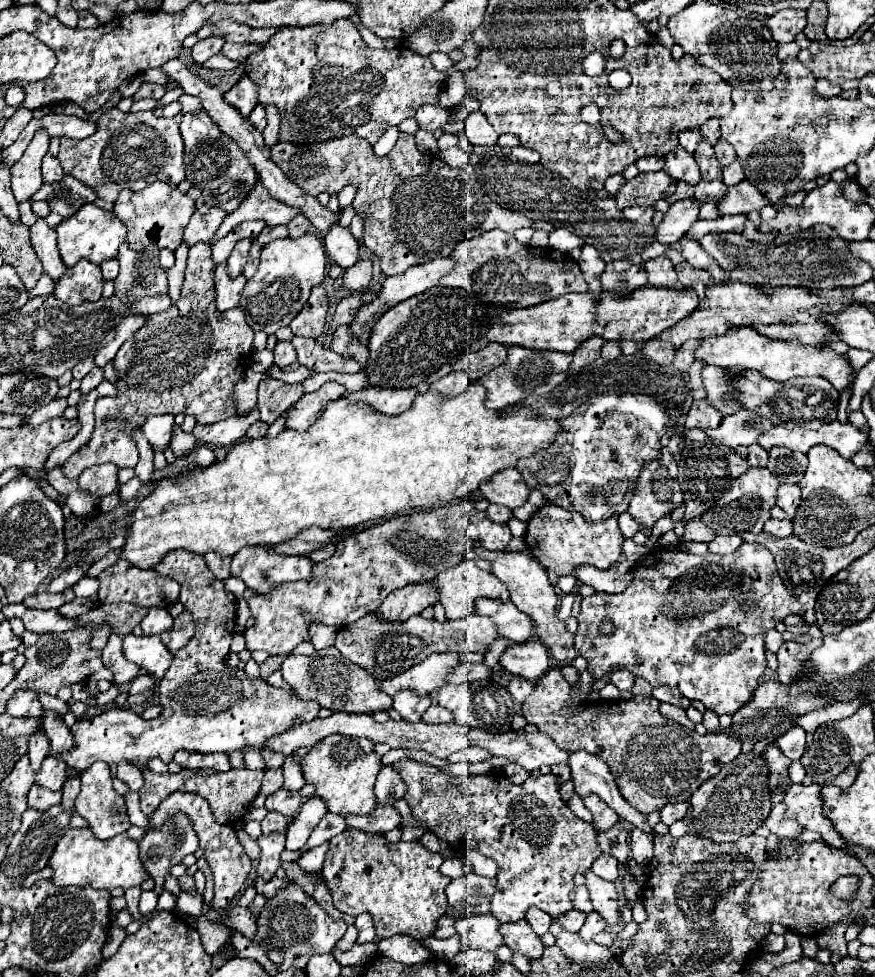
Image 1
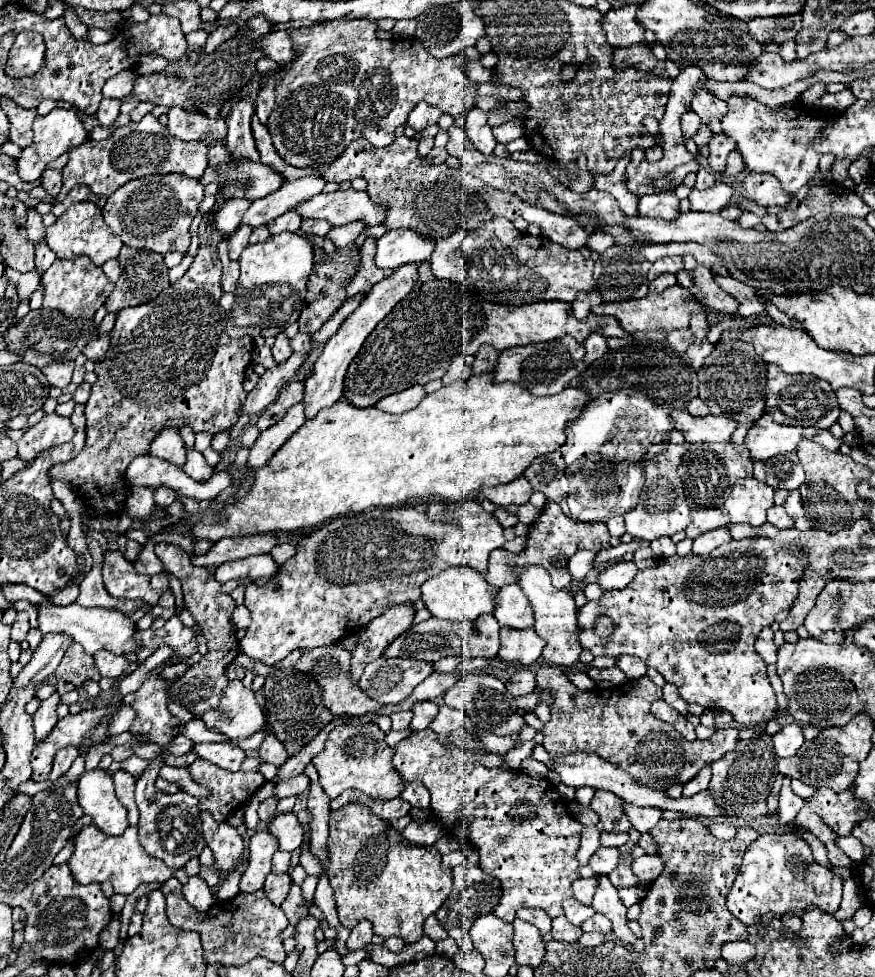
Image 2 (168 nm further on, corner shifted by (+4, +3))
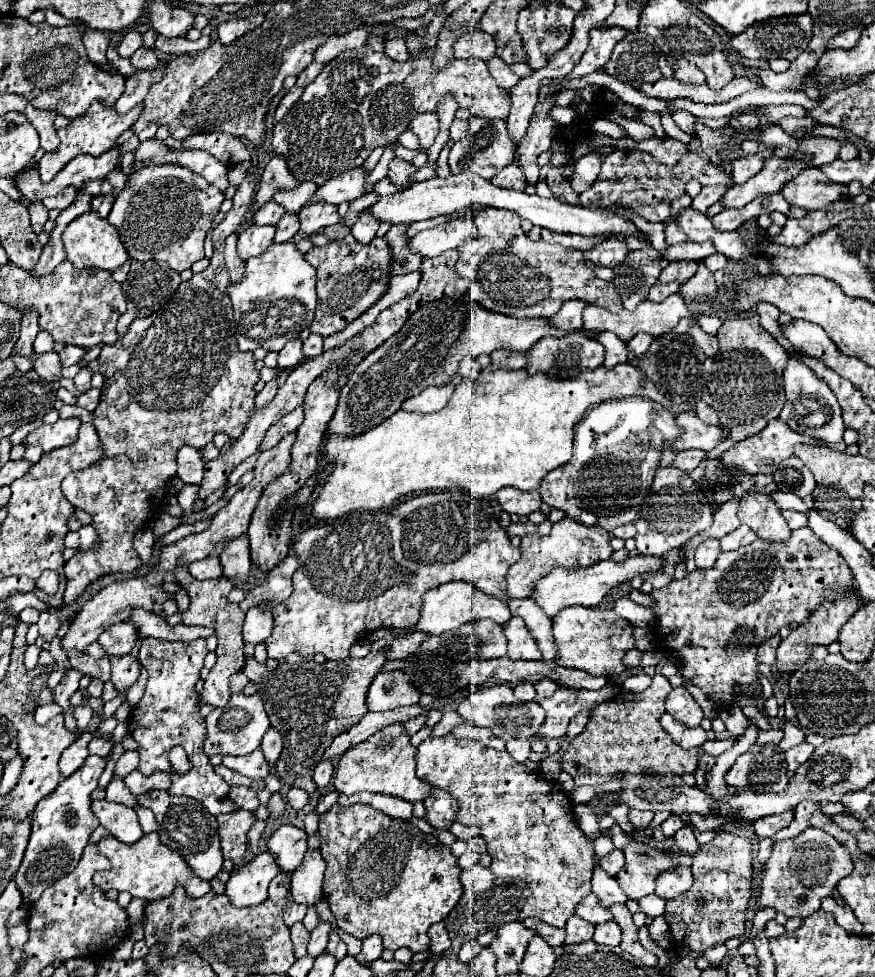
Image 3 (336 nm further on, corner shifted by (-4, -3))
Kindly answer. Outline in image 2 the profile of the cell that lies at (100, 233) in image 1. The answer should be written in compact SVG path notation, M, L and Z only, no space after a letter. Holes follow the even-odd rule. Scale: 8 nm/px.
M80 202L80 204L72 204L64 216L60 216L46 234L46 242L52 248L52 252L58 258L64 260L72 260L78 256L90 256L92 262L96 266L102 266L106 260L118 258L120 248L122 248L122 240L110 230L110 226L104 222L102 210L94 204L94 202Z

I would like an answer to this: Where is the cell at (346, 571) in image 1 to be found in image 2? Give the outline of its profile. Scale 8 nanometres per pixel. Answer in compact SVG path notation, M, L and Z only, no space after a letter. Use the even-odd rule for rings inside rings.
M474 500L376 508L336 518L306 536L298 544L298 554L284 562L282 572L276 578L264 586L246 586L244 604L252 614L252 622L246 628L246 636L240 640L240 650L256 662L278 664L294 648L312 650L316 646L330 646L340 638L362 630L366 622L382 614L390 604L416 602L420 598L422 582L450 566L470 566L478 572L486 572L490 552L502 548L504 542L500 522L492 514L480 512L480 504Z

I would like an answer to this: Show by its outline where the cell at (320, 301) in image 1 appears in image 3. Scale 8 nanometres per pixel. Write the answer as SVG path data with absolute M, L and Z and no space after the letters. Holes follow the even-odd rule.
M348 234L342 240L332 240L326 246L314 246L310 252L304 254L304 258L318 270L318 306L314 312L314 320L310 330L320 336L330 336L340 330L344 330L350 322L354 322L358 316L362 316L370 306L374 306L388 290L390 280L390 264L392 264L392 252L386 238L376 236L370 244L358 244L352 234Z

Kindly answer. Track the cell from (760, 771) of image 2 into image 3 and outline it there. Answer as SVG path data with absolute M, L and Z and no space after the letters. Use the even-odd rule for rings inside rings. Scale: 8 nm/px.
M752 744L726 776L734 788L752 788L756 792L782 792L788 784L784 752L776 744Z

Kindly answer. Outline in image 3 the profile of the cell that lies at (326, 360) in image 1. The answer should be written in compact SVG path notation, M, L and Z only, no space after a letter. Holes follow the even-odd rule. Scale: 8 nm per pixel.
M310 334L308 340L304 342L304 356L306 358L320 356L322 354L322 342L324 342L324 338L320 338L320 334Z

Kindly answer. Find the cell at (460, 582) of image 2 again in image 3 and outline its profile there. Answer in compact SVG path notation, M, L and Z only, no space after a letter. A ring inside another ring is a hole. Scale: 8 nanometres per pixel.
M446 582L446 584L436 586L424 594L422 608L420 608L420 620L416 624L416 630L438 636L442 632L456 630L468 622L482 620L482 618L490 618L498 624L506 624L512 618L512 614L506 604L500 604L500 600L496 600L496 598L484 596L484 592L472 588L472 584L468 584L468 582Z

